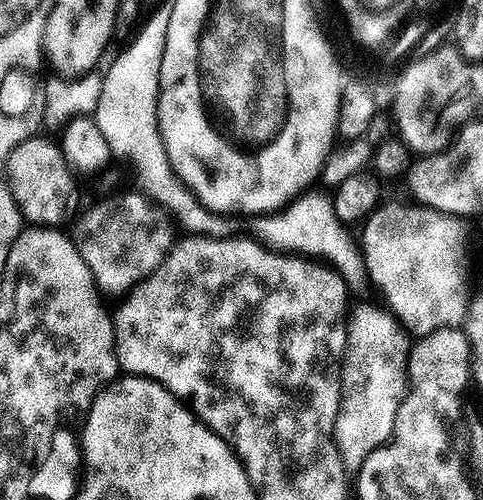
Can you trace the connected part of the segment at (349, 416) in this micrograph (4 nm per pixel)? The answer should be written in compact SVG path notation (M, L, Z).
M356 305L350 309L348 346L343 357L343 403L335 426L335 445L348 471L362 467L363 460L393 436L397 428L398 407L404 402L408 388L408 351L410 334L387 308L376 305Z

